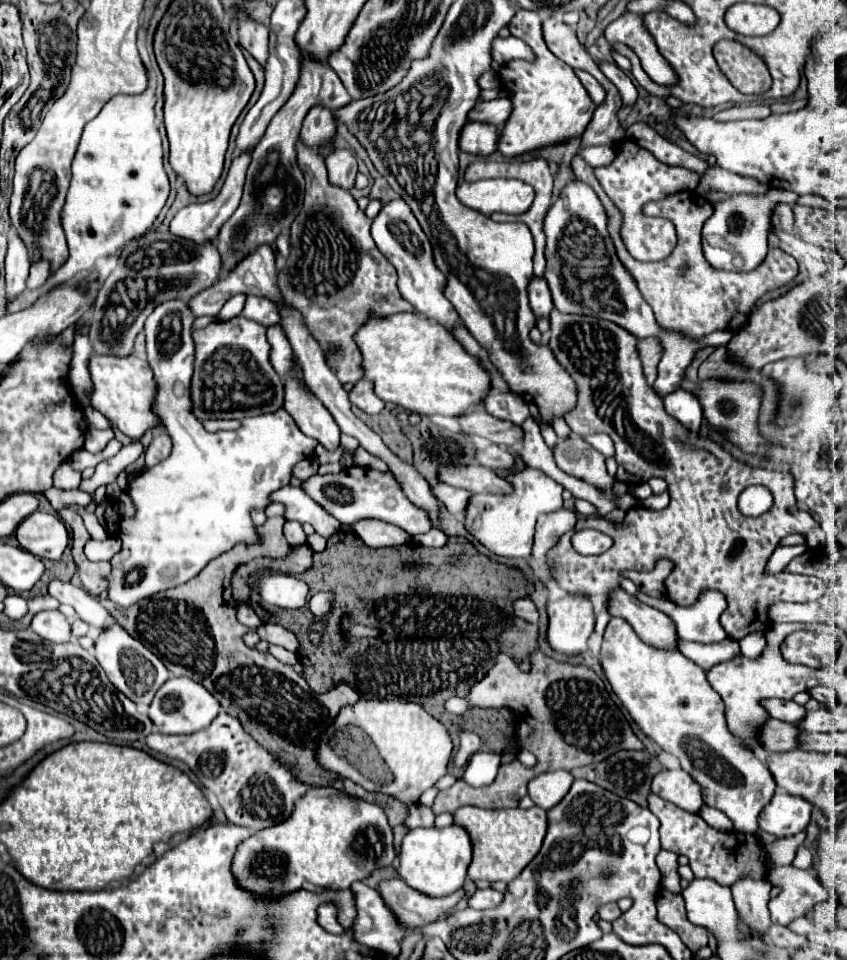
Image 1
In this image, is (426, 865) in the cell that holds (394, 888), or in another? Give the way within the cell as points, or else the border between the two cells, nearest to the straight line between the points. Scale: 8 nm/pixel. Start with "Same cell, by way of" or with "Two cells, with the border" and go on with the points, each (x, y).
Two cells, with the border (400, 877), (410, 888), (430, 898), (444, 898), (444, 896), (455, 894), (458, 890), (462, 889)

